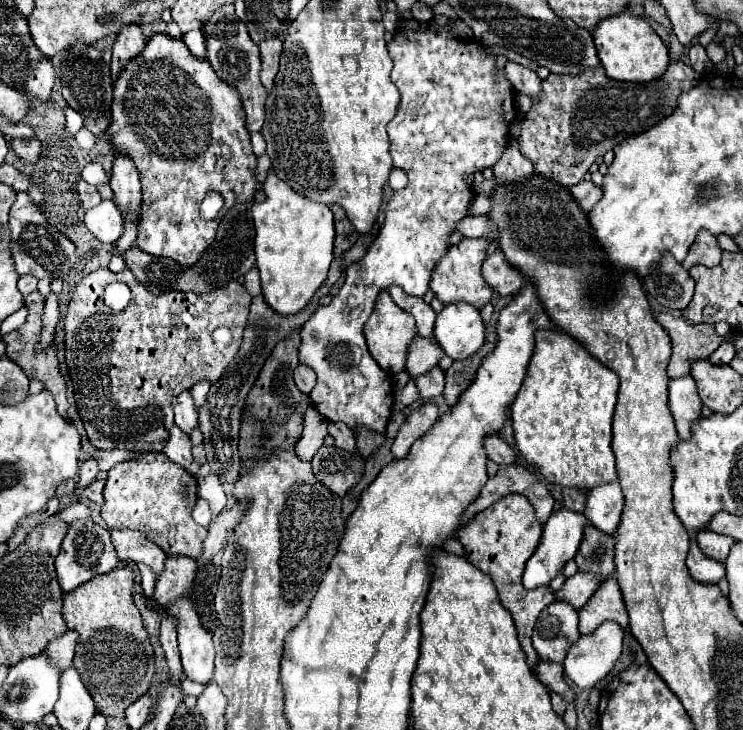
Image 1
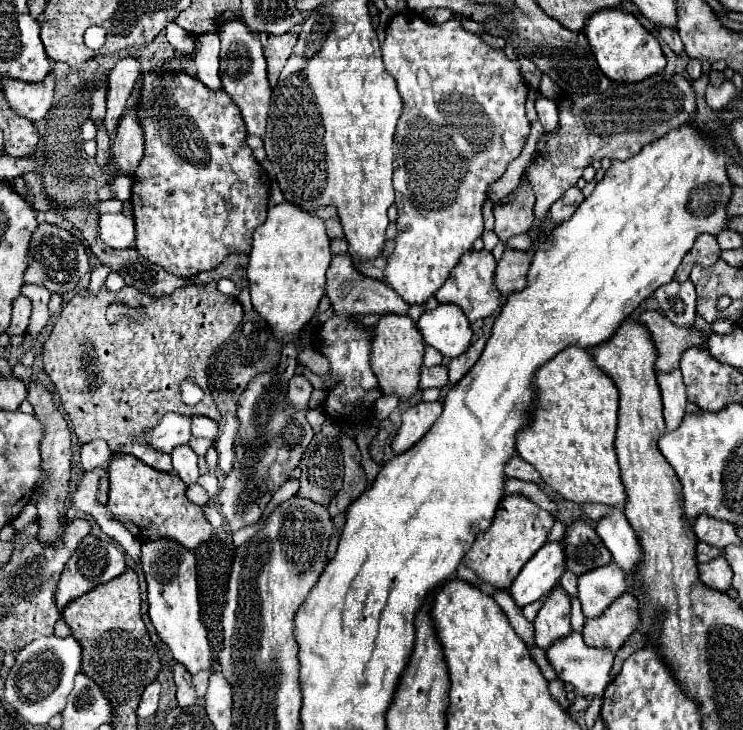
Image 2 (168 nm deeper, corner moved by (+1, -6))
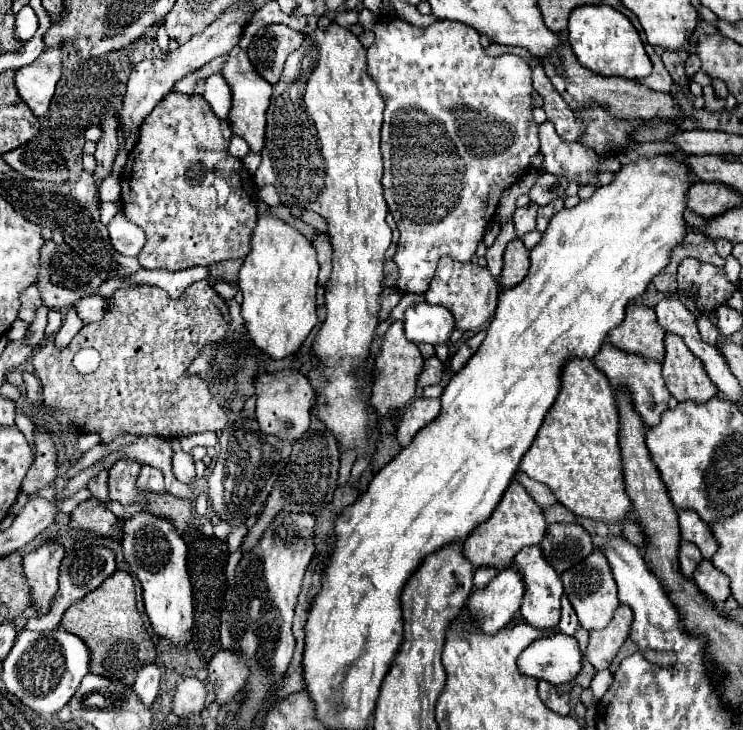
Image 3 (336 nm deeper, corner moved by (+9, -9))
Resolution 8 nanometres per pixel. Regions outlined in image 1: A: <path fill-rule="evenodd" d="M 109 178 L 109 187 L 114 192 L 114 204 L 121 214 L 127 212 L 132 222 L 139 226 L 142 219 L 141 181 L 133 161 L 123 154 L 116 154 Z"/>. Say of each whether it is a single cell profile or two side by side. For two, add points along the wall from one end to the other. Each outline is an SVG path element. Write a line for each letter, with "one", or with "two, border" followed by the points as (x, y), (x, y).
A: one

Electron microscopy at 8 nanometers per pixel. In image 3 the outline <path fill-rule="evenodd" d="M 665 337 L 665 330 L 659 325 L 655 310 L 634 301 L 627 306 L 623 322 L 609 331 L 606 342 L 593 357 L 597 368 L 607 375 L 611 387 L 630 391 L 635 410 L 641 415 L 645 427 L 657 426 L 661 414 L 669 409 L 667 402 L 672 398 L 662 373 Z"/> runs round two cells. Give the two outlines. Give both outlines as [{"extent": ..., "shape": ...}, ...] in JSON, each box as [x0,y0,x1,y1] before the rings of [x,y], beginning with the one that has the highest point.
[{"extent":[606,301,665,364],"shape":[[[634,301],[627,306],[623,322],[609,331],[606,342],[622,352],[662,364],[665,358],[665,337],[665,330],[659,325],[655,310]]]},{"extent":[593,342,672,427],"shape":[[[604,342],[593,361],[599,370],[603,371],[614,389],[623,388],[630,391],[635,410],[641,415],[645,427],[657,426],[661,414],[669,409],[669,399],[672,398],[667,383],[663,379],[662,364],[643,358],[636,354],[622,352],[608,342]]]}]

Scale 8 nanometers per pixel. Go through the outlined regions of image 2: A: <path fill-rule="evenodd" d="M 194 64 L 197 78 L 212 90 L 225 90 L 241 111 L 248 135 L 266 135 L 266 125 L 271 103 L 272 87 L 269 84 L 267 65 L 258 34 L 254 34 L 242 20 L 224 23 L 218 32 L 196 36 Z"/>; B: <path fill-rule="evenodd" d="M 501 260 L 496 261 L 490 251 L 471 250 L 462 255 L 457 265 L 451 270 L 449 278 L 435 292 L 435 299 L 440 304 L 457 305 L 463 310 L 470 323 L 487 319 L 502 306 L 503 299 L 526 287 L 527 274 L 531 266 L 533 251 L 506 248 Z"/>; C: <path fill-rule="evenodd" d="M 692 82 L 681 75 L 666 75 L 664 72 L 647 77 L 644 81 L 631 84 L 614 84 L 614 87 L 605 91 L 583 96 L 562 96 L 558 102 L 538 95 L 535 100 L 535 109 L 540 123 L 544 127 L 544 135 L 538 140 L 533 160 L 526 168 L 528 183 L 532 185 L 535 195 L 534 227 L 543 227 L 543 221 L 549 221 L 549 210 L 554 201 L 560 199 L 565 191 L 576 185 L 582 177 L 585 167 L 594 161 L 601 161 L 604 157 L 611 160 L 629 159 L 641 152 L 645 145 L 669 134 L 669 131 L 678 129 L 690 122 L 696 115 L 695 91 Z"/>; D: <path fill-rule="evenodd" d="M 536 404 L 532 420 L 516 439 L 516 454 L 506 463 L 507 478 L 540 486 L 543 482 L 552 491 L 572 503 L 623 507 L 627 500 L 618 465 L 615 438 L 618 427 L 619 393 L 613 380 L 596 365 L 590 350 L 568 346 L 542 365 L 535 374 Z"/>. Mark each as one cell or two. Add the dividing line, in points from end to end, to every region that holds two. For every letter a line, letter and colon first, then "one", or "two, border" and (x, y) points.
A: two, border (218, 32), (219, 78), (222, 89)
B: two, border (497, 261), (493, 283), (503, 298)
C: two, border (558, 102), (557, 130), (553, 133), (544, 133)
D: two, border (516, 454), (528, 462), (538, 472), (543, 481)

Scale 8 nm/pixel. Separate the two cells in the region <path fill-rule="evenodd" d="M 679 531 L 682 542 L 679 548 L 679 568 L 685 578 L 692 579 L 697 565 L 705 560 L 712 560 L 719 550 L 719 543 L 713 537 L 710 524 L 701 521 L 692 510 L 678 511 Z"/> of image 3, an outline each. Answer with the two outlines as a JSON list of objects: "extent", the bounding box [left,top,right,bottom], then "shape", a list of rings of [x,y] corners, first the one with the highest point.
[{"extent":[678,510,719,561],"shape":[[[692,510],[678,511],[678,515],[682,541],[692,542],[703,558],[711,561],[719,550],[719,543],[713,537],[710,524],[702,522],[701,517]]]},{"extent":[679,541,704,579],"shape":[[[682,541],[679,548],[679,568],[685,578],[692,579],[697,565],[704,559],[701,551],[692,542]]]}]

